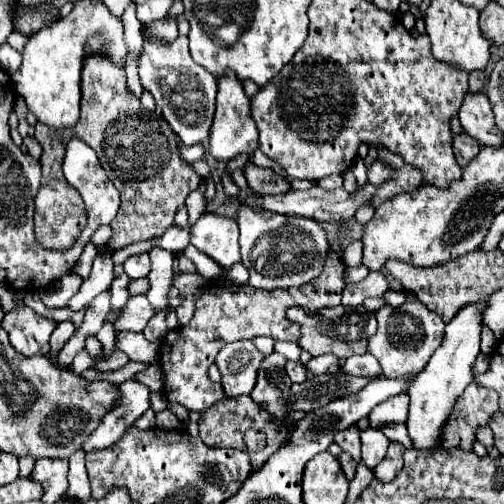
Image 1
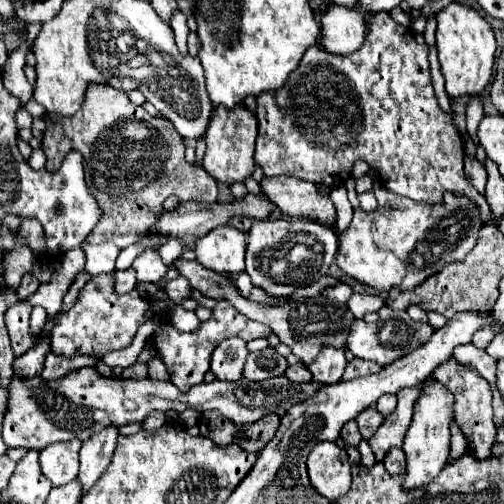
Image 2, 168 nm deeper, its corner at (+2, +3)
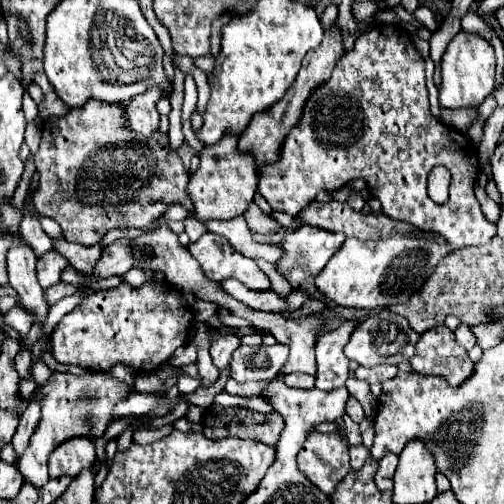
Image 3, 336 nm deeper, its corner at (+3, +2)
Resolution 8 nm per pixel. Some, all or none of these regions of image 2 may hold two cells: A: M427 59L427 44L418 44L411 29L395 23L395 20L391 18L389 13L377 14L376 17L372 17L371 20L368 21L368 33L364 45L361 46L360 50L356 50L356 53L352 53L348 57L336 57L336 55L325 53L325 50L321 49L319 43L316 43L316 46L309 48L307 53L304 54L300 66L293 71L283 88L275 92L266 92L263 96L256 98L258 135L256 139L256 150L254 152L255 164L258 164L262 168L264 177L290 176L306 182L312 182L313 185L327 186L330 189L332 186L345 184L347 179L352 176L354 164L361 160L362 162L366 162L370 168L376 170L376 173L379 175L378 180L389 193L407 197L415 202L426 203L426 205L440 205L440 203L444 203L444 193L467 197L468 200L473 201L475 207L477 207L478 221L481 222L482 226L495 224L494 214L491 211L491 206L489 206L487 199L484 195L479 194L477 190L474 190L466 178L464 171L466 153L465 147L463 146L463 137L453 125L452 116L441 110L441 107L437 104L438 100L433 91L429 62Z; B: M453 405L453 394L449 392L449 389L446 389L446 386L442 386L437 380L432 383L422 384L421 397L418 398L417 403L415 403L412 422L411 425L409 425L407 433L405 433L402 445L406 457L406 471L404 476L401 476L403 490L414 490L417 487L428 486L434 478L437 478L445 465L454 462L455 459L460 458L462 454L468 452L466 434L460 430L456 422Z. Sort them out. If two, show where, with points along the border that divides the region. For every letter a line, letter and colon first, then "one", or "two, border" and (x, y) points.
A: one
B: two, border (453, 415), (448, 425), (450, 436), (448, 438), (449, 452), (446, 457), (446, 464)

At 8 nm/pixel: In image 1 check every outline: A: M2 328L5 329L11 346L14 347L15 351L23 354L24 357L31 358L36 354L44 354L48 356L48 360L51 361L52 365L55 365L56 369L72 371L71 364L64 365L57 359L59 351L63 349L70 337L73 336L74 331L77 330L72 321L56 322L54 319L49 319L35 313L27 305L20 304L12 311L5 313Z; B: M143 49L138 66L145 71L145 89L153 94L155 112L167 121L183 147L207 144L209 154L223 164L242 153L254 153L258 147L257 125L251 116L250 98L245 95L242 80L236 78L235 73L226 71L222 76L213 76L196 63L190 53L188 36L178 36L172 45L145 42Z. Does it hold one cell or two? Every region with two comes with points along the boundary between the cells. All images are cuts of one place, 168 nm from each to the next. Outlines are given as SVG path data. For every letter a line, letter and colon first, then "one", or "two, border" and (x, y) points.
A: two, border (58, 322), (49, 335), (47, 354)
B: two, border (216, 76), (215, 107), (207, 143)

